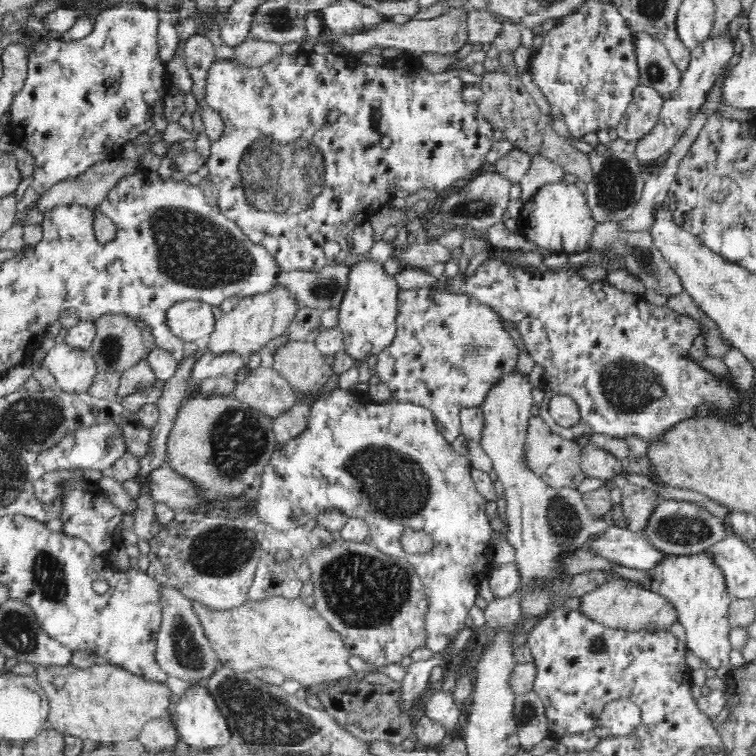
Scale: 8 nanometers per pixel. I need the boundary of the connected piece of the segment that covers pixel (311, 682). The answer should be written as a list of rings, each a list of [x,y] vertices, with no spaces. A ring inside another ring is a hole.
[[[275,596],[271,601],[247,600],[240,607],[226,611],[214,611],[198,602],[194,605],[219,664],[226,663],[234,670],[278,666],[278,670],[300,678],[304,688],[361,678],[358,670],[350,665],[352,653],[344,637],[332,629],[330,621],[315,605],[305,604],[300,596],[289,599]]]

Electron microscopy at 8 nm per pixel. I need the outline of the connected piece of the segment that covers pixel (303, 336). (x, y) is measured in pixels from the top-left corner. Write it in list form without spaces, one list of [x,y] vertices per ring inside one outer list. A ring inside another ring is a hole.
[[[296,305],[294,318],[285,328],[285,331],[272,342],[268,342],[268,352],[275,356],[280,346],[288,342],[303,341],[314,343],[316,337],[320,334],[322,323],[319,321],[321,311],[315,308]]]

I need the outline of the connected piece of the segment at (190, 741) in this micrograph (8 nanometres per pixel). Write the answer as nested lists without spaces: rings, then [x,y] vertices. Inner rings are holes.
[[[204,684],[189,689],[186,695],[180,698],[176,711],[178,721],[175,726],[179,738],[190,748],[207,749],[224,746],[231,742],[232,731],[228,726],[228,720],[221,714],[214,697],[205,689]]]

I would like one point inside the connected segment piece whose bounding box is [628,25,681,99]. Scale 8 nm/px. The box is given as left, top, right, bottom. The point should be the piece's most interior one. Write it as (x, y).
(657, 69)

